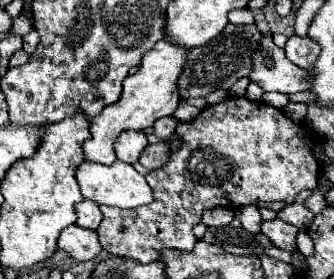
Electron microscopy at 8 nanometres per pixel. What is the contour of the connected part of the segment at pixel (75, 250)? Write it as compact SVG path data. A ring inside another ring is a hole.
M75 224L61 232L59 248L65 250L77 262L91 260L91 258L95 258L101 252L101 244L99 244L97 232L79 228Z

